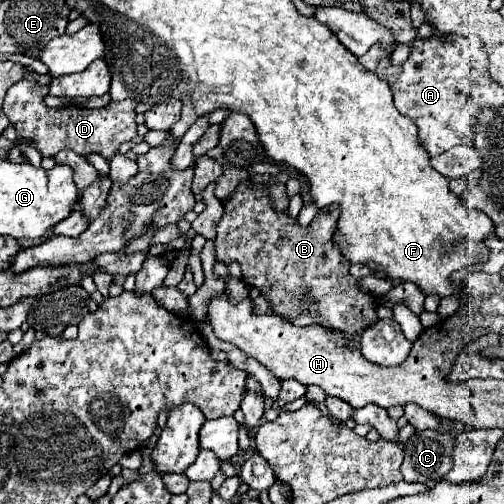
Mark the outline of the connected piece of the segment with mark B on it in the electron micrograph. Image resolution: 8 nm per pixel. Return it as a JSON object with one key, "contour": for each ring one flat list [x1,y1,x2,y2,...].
{"contour":[[242,181,224,201,224,215,218,223,216,261,238,261,244,281,270,301,274,315,296,327,322,325,348,335,360,335,376,325,380,299,360,289,358,279,348,273,350,261,334,245,340,207,320,209,308,227,302,227,288,211,276,211,268,187]]}

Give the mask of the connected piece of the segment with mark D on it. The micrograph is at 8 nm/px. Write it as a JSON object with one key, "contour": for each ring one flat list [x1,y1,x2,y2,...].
{"contour":[[22,79,10,87,4,99,4,115,16,127,18,137,30,141,44,157,54,157,62,149,72,149,78,155,88,155,92,151,102,157,114,157,124,141,132,141,136,131,136,101,124,99,120,103,110,103,104,109,82,109,82,107,62,107,50,109,44,105,48,87,38,85,34,79]]}

